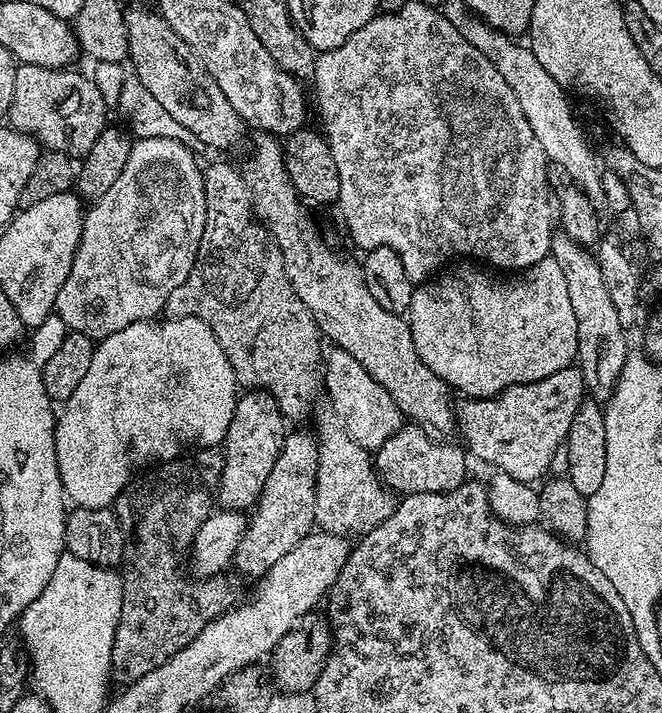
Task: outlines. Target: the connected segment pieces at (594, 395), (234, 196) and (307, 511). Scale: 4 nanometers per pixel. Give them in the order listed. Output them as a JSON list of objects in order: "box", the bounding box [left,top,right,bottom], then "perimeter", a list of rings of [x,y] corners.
[{"box":[551,230,630,402],"perimeter":[[[560,230],[552,237],[551,256],[562,266],[566,278],[566,291],[570,293],[570,306],[574,310],[574,322],[578,322],[578,346],[576,360],[584,376],[587,395],[597,402],[607,402],[620,381],[622,366],[626,362],[630,345],[624,337],[626,325],[618,318],[610,292],[602,279],[600,264],[585,245],[574,242]]]},{"box":[164,164,325,421],"perimeter":[[[212,164],[203,169],[206,190],[206,226],[202,230],[202,242],[186,282],[170,294],[164,304],[169,317],[196,316],[218,338],[222,354],[234,370],[237,385],[244,390],[268,392],[278,402],[285,421],[304,420],[325,399],[324,373],[320,327],[314,322],[310,310],[302,306],[302,298],[294,294],[290,278],[284,269],[282,250],[274,242],[267,228],[252,211],[252,196],[244,181],[241,169],[232,164]]]},{"box":[234,431,318,578],"perimeter":[[[289,431],[285,435],[278,462],[274,462],[274,470],[270,470],[270,478],[266,478],[266,486],[251,513],[248,529],[244,531],[242,542],[238,542],[234,568],[242,575],[262,578],[278,558],[286,558],[286,554],[313,531],[317,460],[318,446],[311,431]]]}]

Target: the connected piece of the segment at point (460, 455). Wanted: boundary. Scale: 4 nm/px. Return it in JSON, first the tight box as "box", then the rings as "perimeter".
{"box":[374,423,466,494],"perimeter":[[[405,423],[386,442],[381,448],[375,449],[374,467],[380,473],[381,480],[397,494],[407,494],[410,492],[449,492],[454,490],[460,484],[465,483],[464,476],[464,456],[466,452],[459,443],[456,444],[439,444],[430,435],[429,429],[415,423]]]}

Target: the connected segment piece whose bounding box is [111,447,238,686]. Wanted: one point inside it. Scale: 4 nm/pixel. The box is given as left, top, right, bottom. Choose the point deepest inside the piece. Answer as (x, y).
(162, 612)

